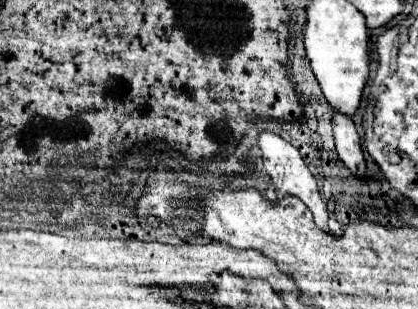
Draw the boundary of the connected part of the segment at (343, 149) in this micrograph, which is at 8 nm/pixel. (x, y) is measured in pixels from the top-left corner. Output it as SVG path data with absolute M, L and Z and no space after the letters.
M333 111L333 135L335 135L335 147L339 153L339 159L351 169L353 175L363 177L365 159L363 159L363 151L361 151L361 143L359 143L359 135L353 119Z

